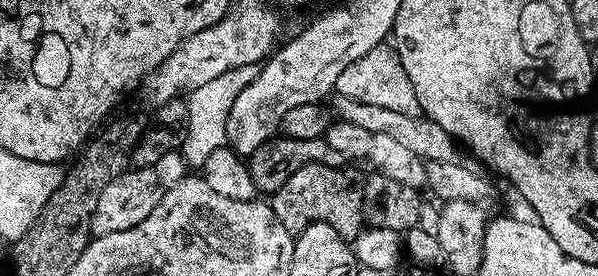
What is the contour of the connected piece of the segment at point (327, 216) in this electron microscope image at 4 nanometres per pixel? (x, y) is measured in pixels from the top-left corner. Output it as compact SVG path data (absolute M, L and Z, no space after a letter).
M304 165L271 195L273 214L287 227L291 234L304 231L311 223L327 223L339 231L346 241L353 242L361 230L366 228L363 207L365 177L357 167L327 167L326 165Z

